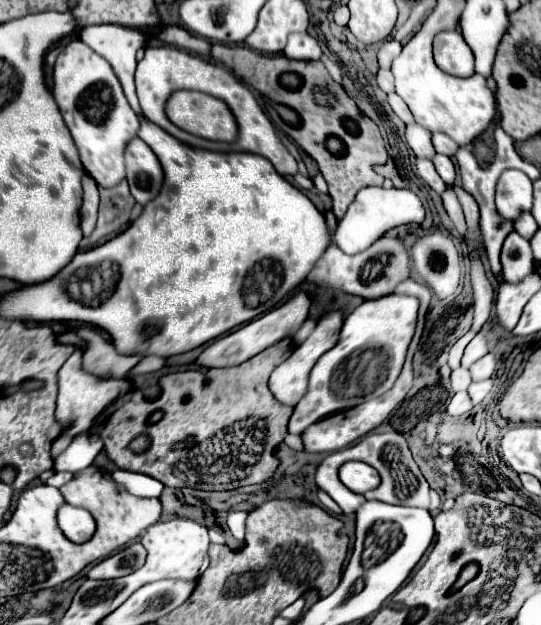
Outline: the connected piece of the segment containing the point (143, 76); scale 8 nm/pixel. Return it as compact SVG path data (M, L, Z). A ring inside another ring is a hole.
M148 47L144 59L138 63L136 69L136 93L140 99L140 107L142 113L148 121L152 121L154 125L162 127L166 133L170 133L172 137L180 139L182 143L188 143L192 147L200 147L200 149L208 149L208 151L220 151L220 153L230 153L230 151L246 151L246 153L254 153L254 155L262 155L266 157L280 175L296 175L298 173L298 165L296 159L290 155L290 151L284 147L276 127L270 123L270 119L264 115L264 111L260 109L260 105L256 105L256 97L252 95L252 91L228 69L214 65L198 55L190 55L186 51L180 51L176 47ZM178 89L192 89L192 91L202 91L208 93L212 97L222 99L232 115L236 117L238 123L238 139L234 143L218 143L218 141L204 141L200 137L194 137L182 129L178 129L176 125L172 125L164 113L164 105L166 99L178 91Z

